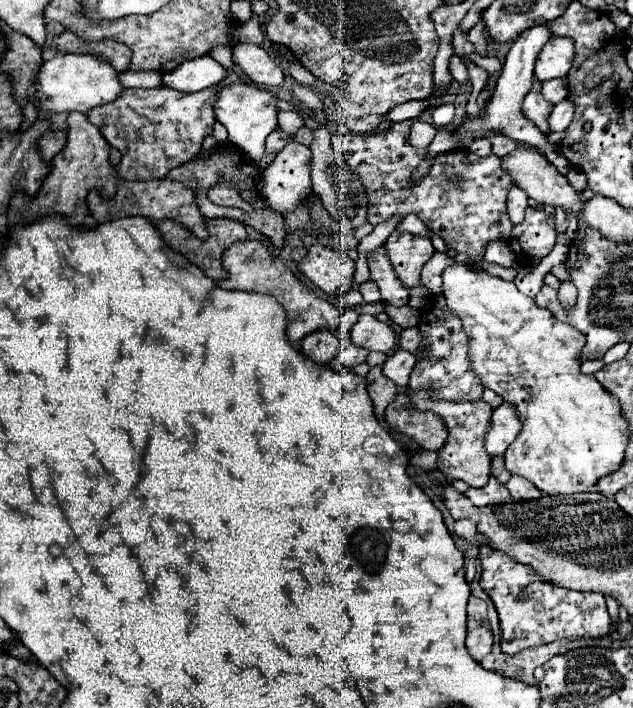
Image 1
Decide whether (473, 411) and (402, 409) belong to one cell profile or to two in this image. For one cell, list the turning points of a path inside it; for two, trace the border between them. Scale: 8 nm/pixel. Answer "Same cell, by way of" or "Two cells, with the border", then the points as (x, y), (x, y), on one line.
Two cells, with the border (408, 391), (412, 404), (416, 408), (432, 410), (441, 419), (444, 419), (448, 438), (446, 438), (444, 447), (439, 453)

